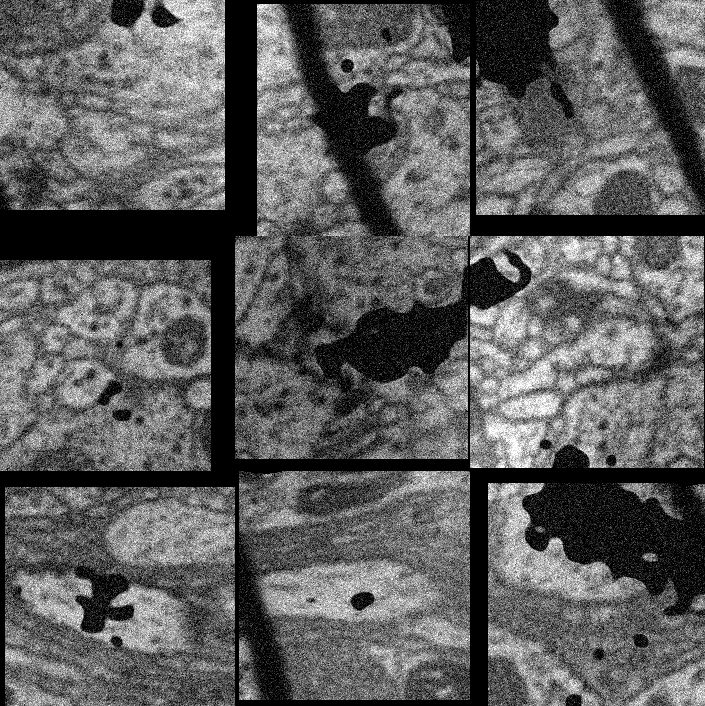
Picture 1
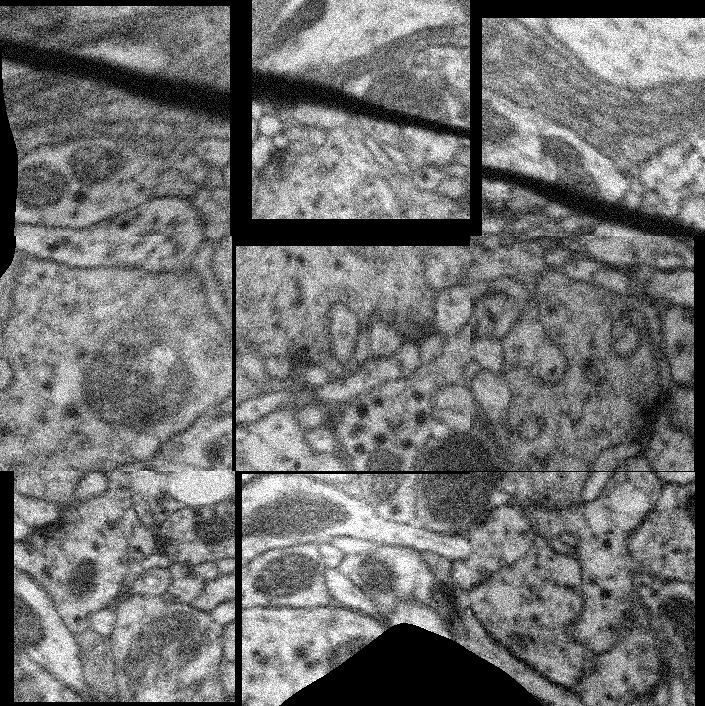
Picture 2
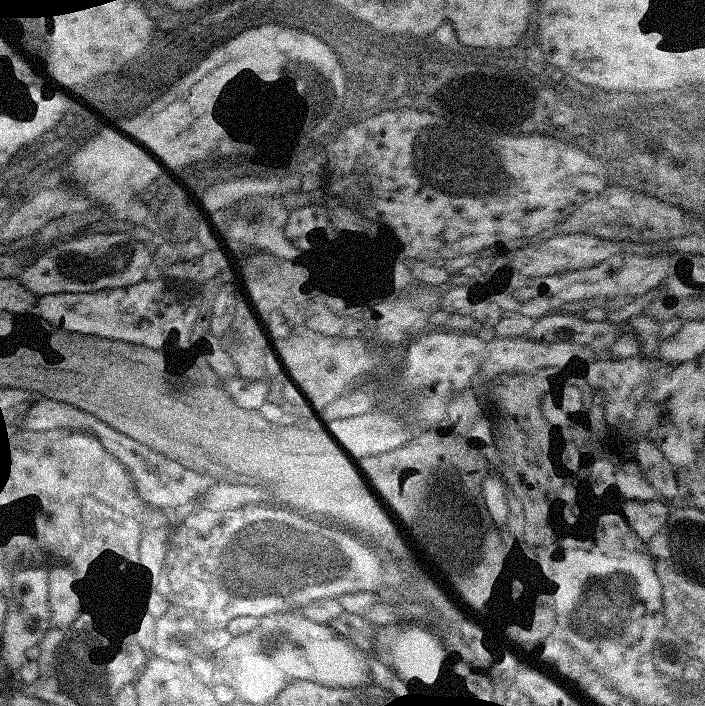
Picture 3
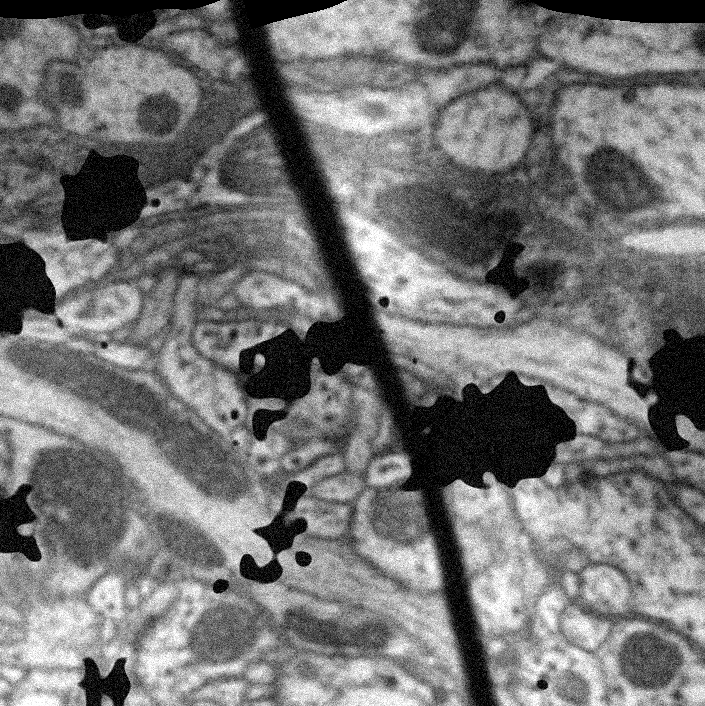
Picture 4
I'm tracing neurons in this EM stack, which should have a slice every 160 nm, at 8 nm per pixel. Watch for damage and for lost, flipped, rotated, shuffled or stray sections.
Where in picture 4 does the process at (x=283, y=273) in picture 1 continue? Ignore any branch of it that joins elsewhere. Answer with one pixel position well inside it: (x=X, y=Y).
(x=576, y=629)

